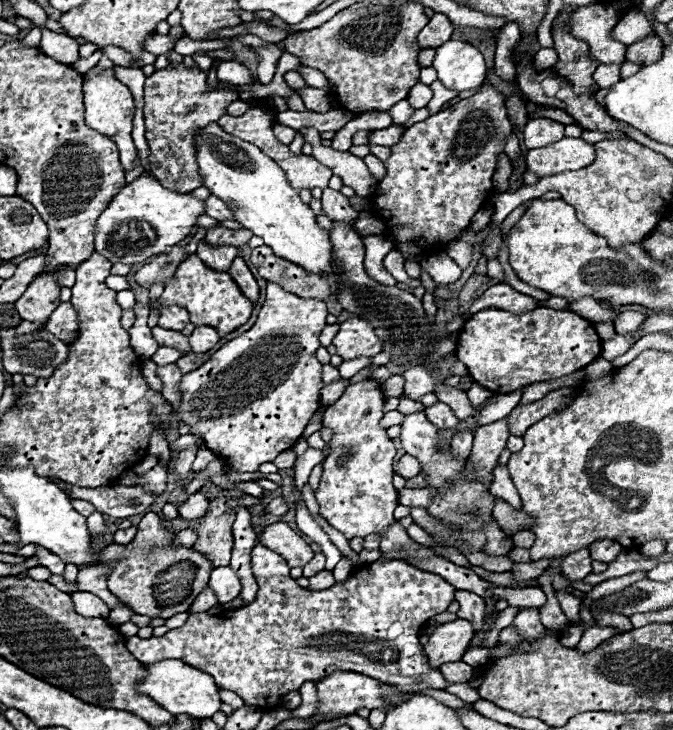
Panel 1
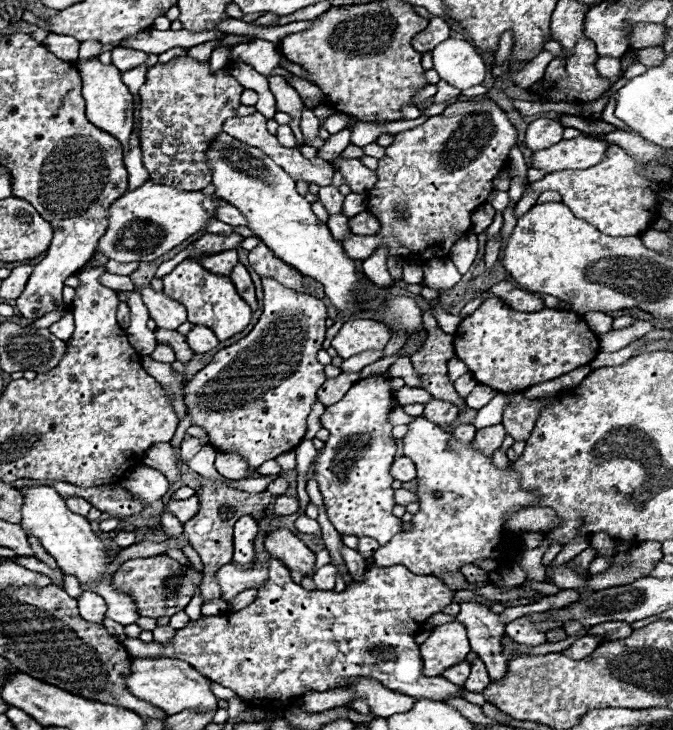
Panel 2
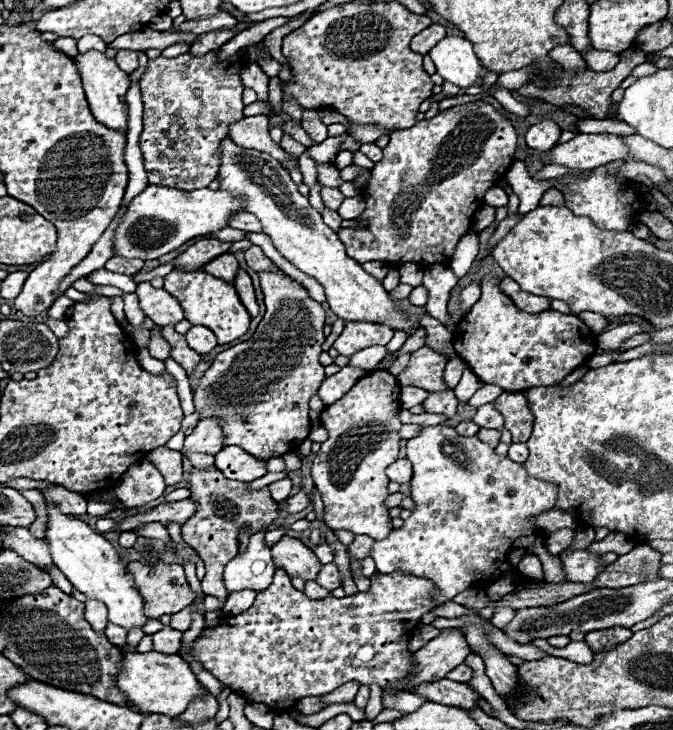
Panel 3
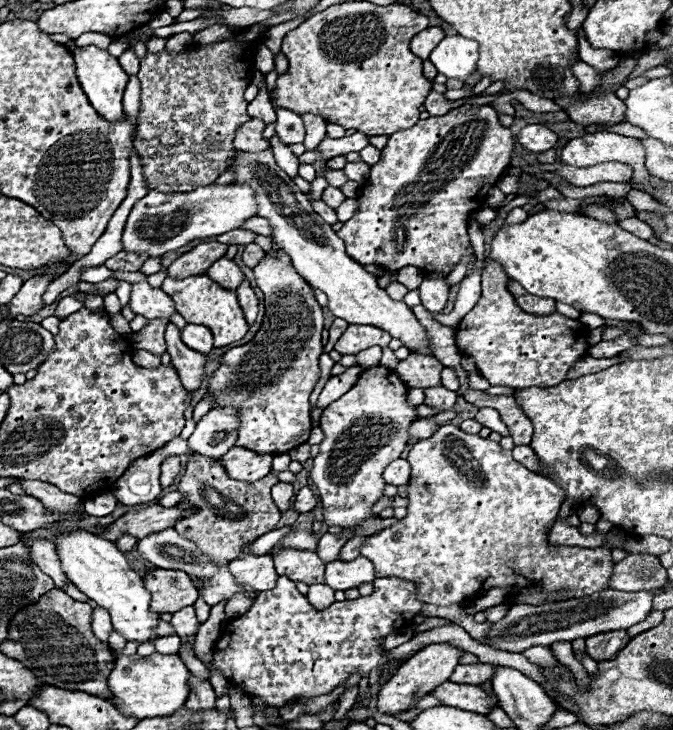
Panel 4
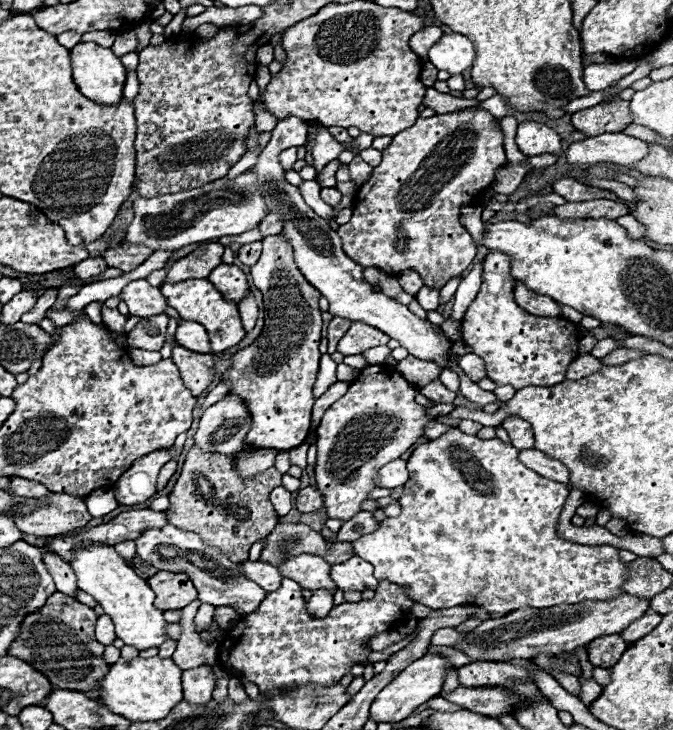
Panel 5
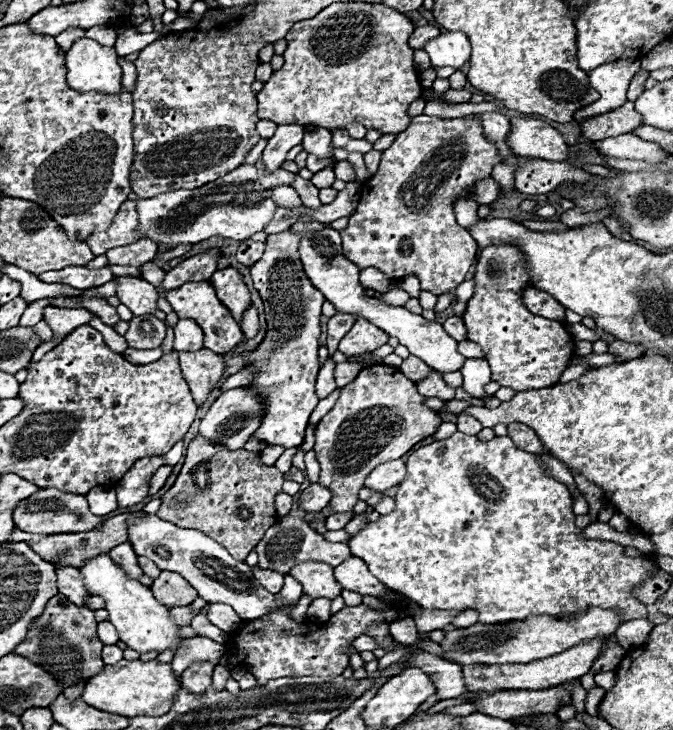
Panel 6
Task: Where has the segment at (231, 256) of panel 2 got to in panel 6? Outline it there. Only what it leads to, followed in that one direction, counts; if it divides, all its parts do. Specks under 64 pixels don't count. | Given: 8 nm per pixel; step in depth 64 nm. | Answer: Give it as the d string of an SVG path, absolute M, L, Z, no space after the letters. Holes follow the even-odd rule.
M222 268L212 274L210 282L216 288L218 298L232 310L236 320L240 320L250 306L250 290L244 284L242 274L236 268Z

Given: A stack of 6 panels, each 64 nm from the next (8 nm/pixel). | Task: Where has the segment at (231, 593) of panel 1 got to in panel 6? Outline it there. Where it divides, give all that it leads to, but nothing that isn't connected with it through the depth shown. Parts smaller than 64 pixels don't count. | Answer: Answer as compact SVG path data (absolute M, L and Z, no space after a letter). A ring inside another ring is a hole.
M252 566L252 574L254 578L266 588L266 590L272 590L272 594L280 592L282 590L282 584L284 584L284 576L276 570L262 570L258 566Z

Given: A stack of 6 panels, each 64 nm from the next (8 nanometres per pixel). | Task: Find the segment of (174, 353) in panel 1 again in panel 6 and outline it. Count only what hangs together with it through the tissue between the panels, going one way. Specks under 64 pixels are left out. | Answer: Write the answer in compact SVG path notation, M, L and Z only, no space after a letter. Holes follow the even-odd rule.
M134 316L130 320L130 328L124 334L130 348L150 350L160 348L166 336L166 324L156 316Z

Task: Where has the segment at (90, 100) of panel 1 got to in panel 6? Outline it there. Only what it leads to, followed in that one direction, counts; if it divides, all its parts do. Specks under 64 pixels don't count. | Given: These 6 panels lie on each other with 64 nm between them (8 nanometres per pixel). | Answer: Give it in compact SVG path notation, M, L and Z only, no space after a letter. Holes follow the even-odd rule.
M78 38L74 46L66 52L66 80L78 92L98 92L98 94L118 94L122 90L122 68L118 64L118 54L110 46L100 46L90 38Z

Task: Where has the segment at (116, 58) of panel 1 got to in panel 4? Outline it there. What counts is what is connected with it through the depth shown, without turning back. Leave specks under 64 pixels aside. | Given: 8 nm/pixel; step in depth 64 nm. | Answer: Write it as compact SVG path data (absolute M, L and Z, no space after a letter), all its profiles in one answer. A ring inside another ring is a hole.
M134 50L122 52L122 56L118 58L118 62L120 62L120 66L122 66L130 76L136 74L136 54L134 54Z

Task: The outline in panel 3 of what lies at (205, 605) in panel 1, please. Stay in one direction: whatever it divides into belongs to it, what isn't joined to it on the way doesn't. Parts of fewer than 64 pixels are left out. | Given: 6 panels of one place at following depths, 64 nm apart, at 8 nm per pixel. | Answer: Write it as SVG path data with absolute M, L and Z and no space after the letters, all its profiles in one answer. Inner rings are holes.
M192 470L190 474L192 500L198 504L196 514L182 524L182 538L188 542L204 560L206 576L202 578L202 590L206 596L226 600L226 588L222 584L222 568L238 554L238 528L240 524L260 524L266 530L278 518L278 504L272 500L268 488L250 490L244 482L230 482L220 470Z

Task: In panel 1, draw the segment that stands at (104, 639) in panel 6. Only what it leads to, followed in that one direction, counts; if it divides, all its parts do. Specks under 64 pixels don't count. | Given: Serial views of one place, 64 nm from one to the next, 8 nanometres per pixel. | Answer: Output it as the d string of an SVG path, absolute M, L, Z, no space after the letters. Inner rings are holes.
M74 592L70 594L72 596L72 602L74 602L74 608L78 614L86 616L86 618L108 618L108 606L94 594L90 592Z

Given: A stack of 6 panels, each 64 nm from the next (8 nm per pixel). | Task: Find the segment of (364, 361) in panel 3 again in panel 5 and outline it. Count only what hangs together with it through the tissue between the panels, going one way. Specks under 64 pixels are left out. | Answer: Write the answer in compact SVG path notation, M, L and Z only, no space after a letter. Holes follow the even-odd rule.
M376 346L376 348L370 348L370 350L362 352L362 356L366 358L366 364L372 366L372 364L382 364L390 352L392 350L388 346Z

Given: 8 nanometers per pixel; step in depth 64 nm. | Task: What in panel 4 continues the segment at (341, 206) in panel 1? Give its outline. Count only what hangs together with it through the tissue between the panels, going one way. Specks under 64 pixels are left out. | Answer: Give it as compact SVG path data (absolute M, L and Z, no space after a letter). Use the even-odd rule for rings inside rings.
M328 186L328 188L322 192L322 200L324 200L328 206L338 208L338 206L342 204L342 200L344 200L344 194L340 192L340 188L332 188L332 186Z

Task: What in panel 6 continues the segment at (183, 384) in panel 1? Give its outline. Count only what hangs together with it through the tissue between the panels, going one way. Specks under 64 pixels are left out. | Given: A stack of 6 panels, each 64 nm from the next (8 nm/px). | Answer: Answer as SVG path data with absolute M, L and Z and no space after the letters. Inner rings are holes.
M292 232L270 234L266 240L264 256L252 266L250 274L254 288L258 288L264 300L266 336L256 350L244 354L246 366L256 368L252 382L244 388L252 388L262 398L264 416L260 428L252 434L266 444L284 448L298 448L304 442L310 412L318 404L314 382L320 370L318 364L318 338L320 316L324 296L308 282L302 264L298 262L298 236Z

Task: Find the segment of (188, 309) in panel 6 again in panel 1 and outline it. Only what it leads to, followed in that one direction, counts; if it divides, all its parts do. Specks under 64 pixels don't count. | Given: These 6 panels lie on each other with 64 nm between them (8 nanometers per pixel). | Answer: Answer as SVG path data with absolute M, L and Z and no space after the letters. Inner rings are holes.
M192 254L178 266L170 284L164 288L164 294L158 298L158 306L186 308L194 326L212 326L220 336L226 336L228 332L246 324L254 308L254 304L240 292L238 284L230 278L228 272L208 268L196 254Z

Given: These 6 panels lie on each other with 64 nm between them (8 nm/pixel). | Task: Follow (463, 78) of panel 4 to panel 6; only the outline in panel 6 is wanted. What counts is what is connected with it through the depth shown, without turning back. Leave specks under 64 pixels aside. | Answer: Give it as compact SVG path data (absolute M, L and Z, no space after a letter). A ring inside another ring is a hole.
M462 32L440 34L438 38L426 42L424 50L430 54L430 62L434 68L450 66L454 70L460 70L470 60L472 54L470 42Z

